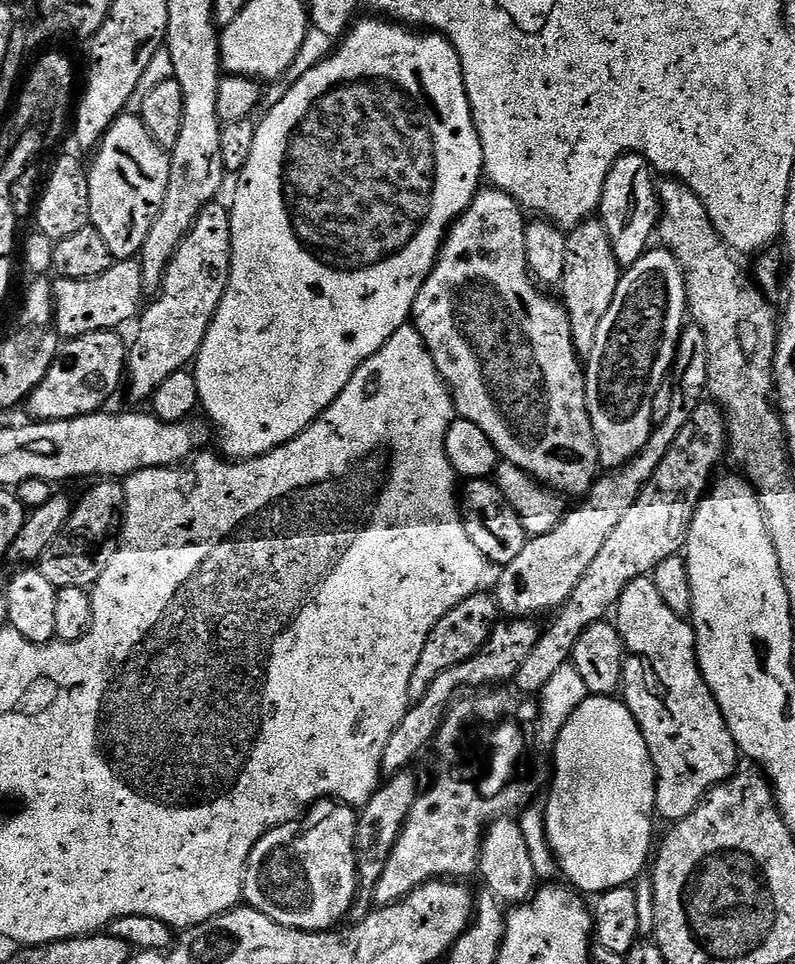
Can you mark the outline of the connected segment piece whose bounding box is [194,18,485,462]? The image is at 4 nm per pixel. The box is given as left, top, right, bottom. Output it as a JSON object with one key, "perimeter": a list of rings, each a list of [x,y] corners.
{"perimeter":[[[384,18],[368,19],[372,20],[364,20],[360,25],[357,23],[343,37],[342,43],[344,45],[341,48],[339,45],[335,49],[334,54],[313,66],[308,72],[299,73],[295,77],[294,80],[296,81],[293,82],[292,89],[269,110],[268,117],[264,121],[259,121],[256,124],[254,150],[250,152],[250,162],[246,162],[244,169],[238,173],[237,180],[240,181],[236,184],[236,197],[233,198],[232,204],[230,203],[230,215],[232,218],[232,272],[228,275],[228,289],[224,292],[224,297],[218,306],[216,316],[212,320],[210,330],[206,334],[204,344],[200,347],[200,354],[194,361],[194,375],[198,382],[198,394],[200,395],[203,411],[208,411],[208,416],[212,419],[213,426],[220,431],[220,448],[225,452],[221,453],[236,462],[253,460],[258,455],[264,456],[268,452],[273,452],[280,445],[288,444],[295,436],[299,436],[301,432],[305,432],[340,397],[342,390],[348,385],[353,374],[359,371],[364,364],[369,363],[372,357],[377,355],[380,349],[387,345],[388,340],[409,323],[412,307],[414,306],[414,298],[418,298],[418,290],[422,290],[426,278],[432,273],[432,268],[436,264],[436,258],[440,254],[440,248],[444,244],[444,237],[448,234],[448,229],[468,209],[470,202],[476,197],[476,193],[482,187],[480,176],[482,180],[485,175],[482,142],[478,138],[478,130],[474,126],[472,107],[468,101],[466,86],[464,85],[464,71],[454,46],[446,37],[439,34],[421,34],[419,31],[409,30],[404,26],[397,26]]]}

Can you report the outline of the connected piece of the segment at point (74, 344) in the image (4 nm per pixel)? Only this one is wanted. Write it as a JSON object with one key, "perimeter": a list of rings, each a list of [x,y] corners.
{"perimeter":[[[116,330],[107,332],[91,332],[85,336],[77,336],[69,339],[61,347],[56,361],[50,366],[46,378],[35,388],[26,401],[29,417],[40,422],[49,420],[73,420],[76,416],[89,416],[91,412],[101,411],[104,403],[116,392],[116,387],[121,387],[126,376],[126,340],[120,337],[121,333]]]}

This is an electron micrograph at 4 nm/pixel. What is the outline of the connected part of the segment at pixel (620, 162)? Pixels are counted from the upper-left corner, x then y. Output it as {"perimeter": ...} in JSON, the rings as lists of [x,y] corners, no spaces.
{"perimeter":[[[626,152],[616,159],[604,183],[598,219],[606,226],[614,258],[624,270],[631,268],[634,262],[638,262],[638,258],[649,251],[648,239],[651,236],[653,239],[658,228],[658,184],[655,179],[652,181],[652,176],[654,177],[654,169],[645,156],[638,152]]]}

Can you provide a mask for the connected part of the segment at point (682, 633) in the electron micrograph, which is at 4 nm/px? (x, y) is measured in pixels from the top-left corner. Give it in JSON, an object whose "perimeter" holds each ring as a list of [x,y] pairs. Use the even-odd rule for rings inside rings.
{"perimeter":[[[648,576],[626,586],[614,609],[614,623],[620,630],[626,649],[622,699],[631,710],[640,733],[644,735],[648,753],[656,768],[657,813],[661,817],[664,815],[668,822],[685,820],[712,789],[732,779],[737,771],[738,757],[736,743],[726,726],[722,710],[708,689],[704,675],[700,673],[700,663],[696,660],[696,630],[685,617],[674,614],[674,610],[662,602],[655,579]]]}

